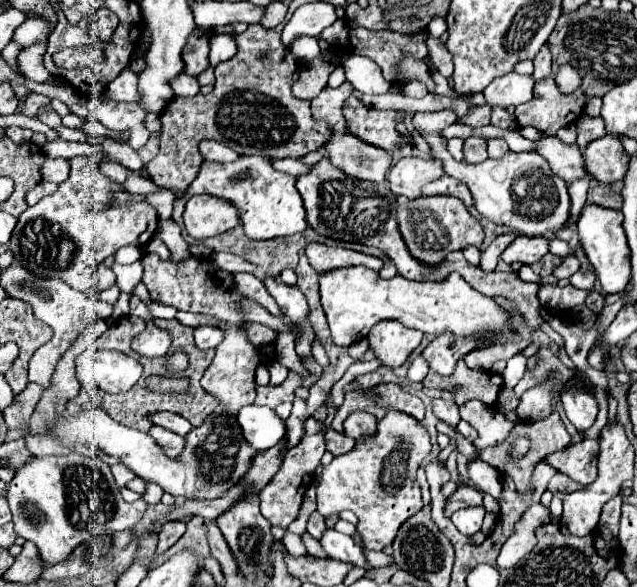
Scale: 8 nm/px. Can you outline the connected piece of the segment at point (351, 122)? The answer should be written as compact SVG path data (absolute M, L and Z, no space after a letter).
M348 97L342 107L346 129L354 137L358 137L364 143L370 143L374 147L380 147L384 151L394 151L396 143L404 139L396 131L396 113L394 111L376 111L366 109L356 97Z

